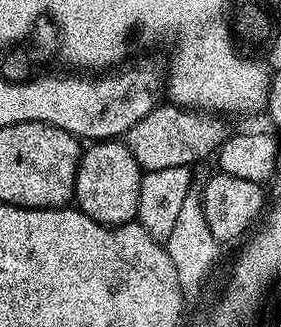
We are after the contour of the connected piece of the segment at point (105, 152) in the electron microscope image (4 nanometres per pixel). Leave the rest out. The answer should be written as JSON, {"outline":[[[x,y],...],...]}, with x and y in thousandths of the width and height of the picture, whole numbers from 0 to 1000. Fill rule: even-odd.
{"outline":[[[431,425],[324,437],[278,498],[278,566],[263,575],[278,645],[359,685],[416,691],[466,682],[491,654],[505,529],[484,483],[470,483],[470,459],[456,459]]]}

